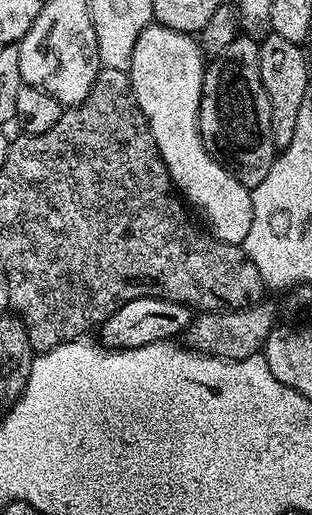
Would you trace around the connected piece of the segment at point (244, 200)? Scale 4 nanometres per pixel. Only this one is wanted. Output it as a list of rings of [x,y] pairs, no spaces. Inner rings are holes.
[[[153,22],[146,30],[142,30],[142,34],[138,34],[138,42],[134,42],[134,54],[130,58],[127,73],[134,90],[134,98],[150,126],[150,134],[172,179],[172,187],[183,197],[189,209],[195,212],[196,208],[195,215],[201,216],[199,219],[213,238],[227,244],[243,245],[246,234],[250,234],[250,222],[254,222],[252,193],[209,152],[200,137],[200,99],[205,67],[206,53],[200,49],[200,41],[195,35]]]

